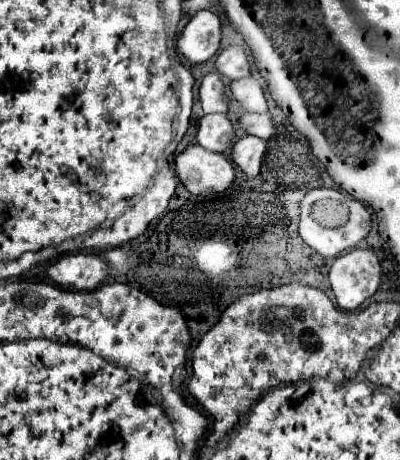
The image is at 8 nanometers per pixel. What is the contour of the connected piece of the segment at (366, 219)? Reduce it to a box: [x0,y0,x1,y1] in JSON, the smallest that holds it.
[300,189,372,257]

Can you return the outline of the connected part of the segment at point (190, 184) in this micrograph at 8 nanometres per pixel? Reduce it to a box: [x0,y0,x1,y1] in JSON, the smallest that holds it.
[176,145,236,195]

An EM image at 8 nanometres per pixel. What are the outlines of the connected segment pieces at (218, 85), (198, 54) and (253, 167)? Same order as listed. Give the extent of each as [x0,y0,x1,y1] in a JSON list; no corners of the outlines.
[[200,71,230,113],[178,11,222,63],[232,135,266,177]]

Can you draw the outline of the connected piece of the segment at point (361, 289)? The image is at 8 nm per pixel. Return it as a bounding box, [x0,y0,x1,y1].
[328,249,382,311]

